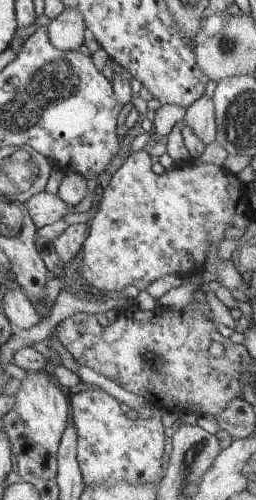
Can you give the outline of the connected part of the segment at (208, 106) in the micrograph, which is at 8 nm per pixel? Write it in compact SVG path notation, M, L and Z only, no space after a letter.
M203 95L186 107L183 121L193 129L193 132L206 145L216 140L216 114L214 113L214 102L211 97Z

